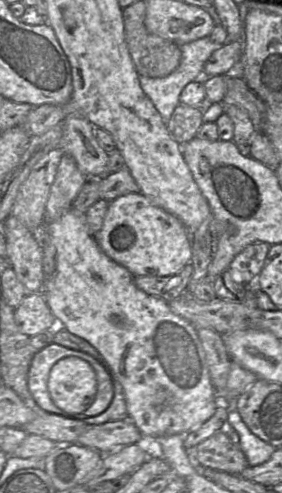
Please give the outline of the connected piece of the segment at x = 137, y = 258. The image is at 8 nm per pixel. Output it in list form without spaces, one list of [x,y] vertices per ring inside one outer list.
[[[141,192],[110,201],[102,228],[93,236],[102,251],[134,277],[169,276],[191,264],[190,231],[177,217],[155,206]]]

